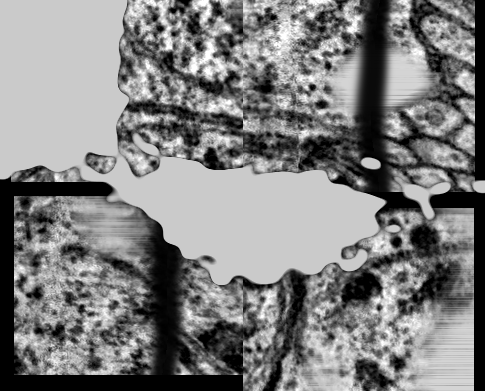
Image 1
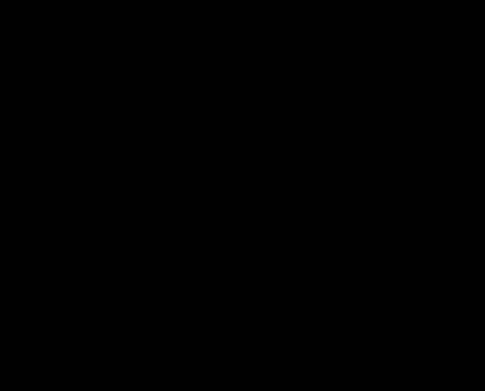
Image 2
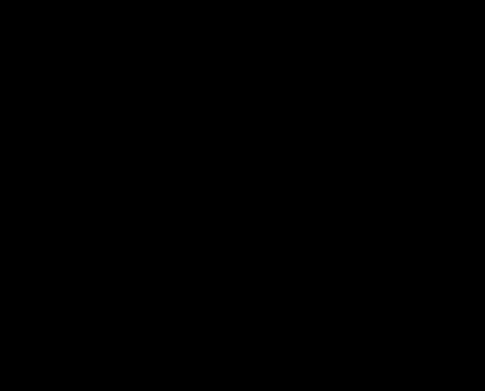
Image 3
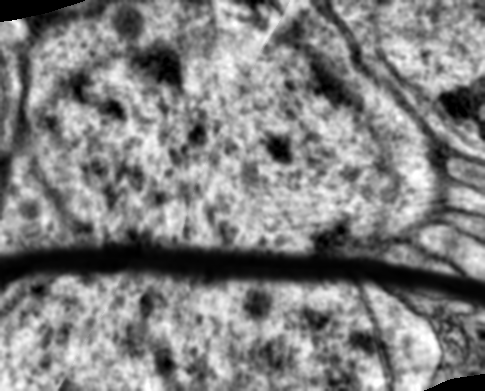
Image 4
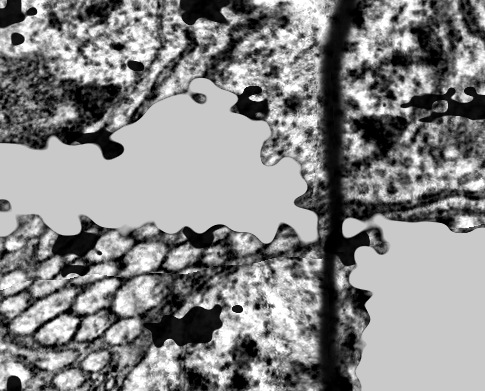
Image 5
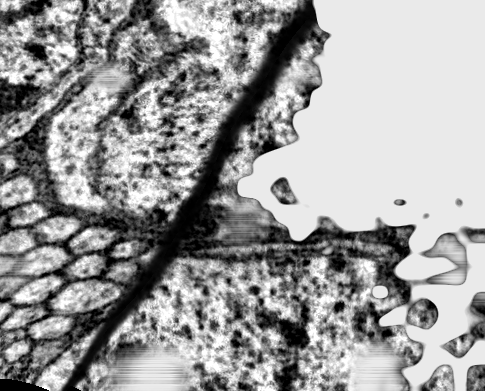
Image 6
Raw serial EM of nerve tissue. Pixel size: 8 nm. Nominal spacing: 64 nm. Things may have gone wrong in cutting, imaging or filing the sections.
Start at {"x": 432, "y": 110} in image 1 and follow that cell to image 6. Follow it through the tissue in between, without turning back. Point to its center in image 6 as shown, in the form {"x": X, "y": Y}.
{"x": 55, "y": 230}

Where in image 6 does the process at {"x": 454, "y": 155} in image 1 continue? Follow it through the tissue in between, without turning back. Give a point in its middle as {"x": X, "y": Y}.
{"x": 47, "y": 258}

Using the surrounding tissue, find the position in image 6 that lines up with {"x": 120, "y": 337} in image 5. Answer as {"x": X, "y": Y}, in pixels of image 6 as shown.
{"x": 38, "y": 334}

